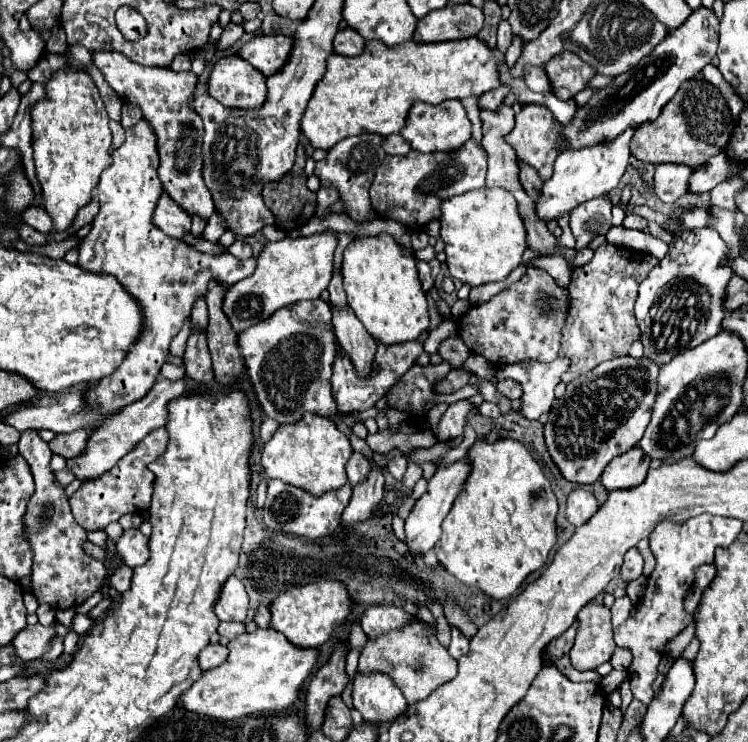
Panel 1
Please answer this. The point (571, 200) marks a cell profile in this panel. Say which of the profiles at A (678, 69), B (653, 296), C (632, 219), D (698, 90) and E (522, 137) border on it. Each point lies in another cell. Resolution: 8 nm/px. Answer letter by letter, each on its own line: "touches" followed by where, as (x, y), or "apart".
A: touches (599, 143)
B: apart
C: apart
D: touches (630, 141)
E: touches (552, 167)

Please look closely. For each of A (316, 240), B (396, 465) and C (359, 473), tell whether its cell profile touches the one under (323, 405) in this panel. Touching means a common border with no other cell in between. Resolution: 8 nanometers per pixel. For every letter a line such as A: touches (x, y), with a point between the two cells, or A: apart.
A: touches (275, 311)
B: apart
C: apart

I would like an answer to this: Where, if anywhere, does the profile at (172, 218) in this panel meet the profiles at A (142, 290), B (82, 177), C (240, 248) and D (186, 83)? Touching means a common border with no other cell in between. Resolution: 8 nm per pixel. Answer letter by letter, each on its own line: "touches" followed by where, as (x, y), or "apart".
A: touches (158, 227)
B: apart
C: apart
D: touches (177, 204)

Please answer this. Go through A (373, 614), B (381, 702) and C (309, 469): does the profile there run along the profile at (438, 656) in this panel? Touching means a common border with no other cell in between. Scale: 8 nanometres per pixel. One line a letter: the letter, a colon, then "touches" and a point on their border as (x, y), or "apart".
A: touches (392, 630)
B: touches (390, 677)
C: apart

